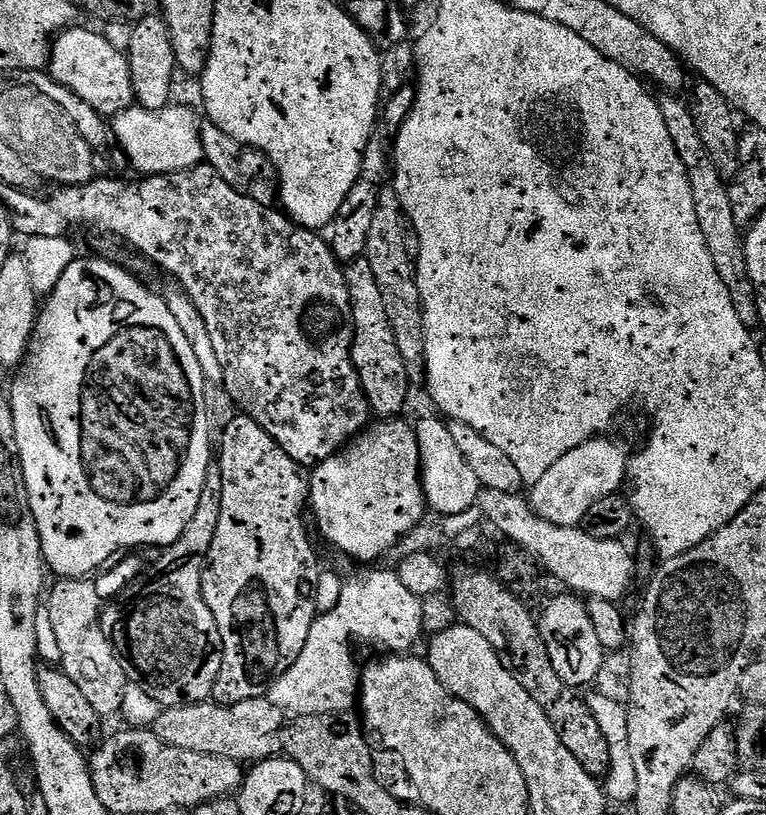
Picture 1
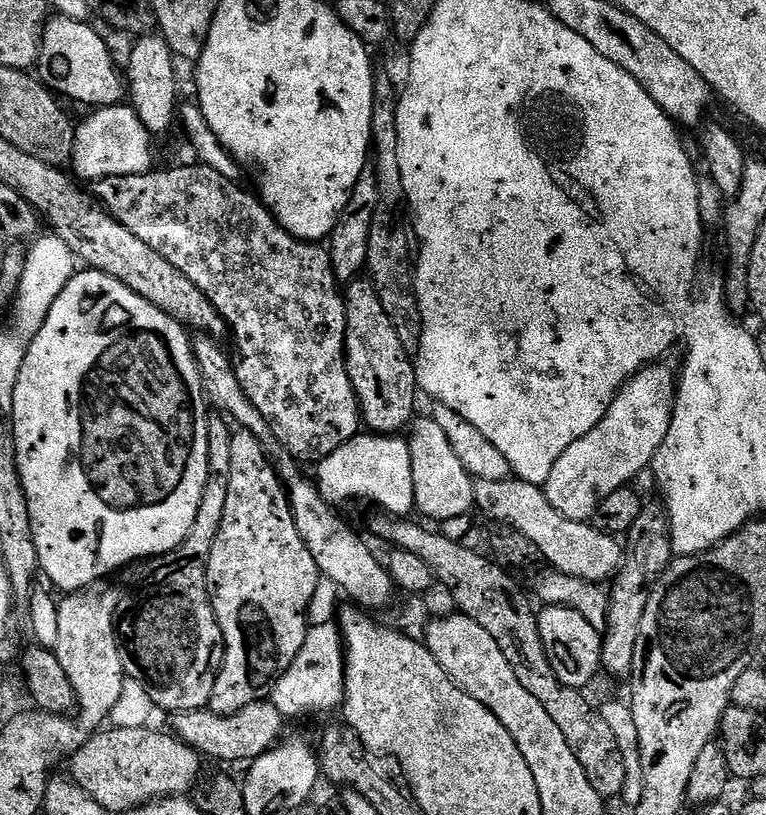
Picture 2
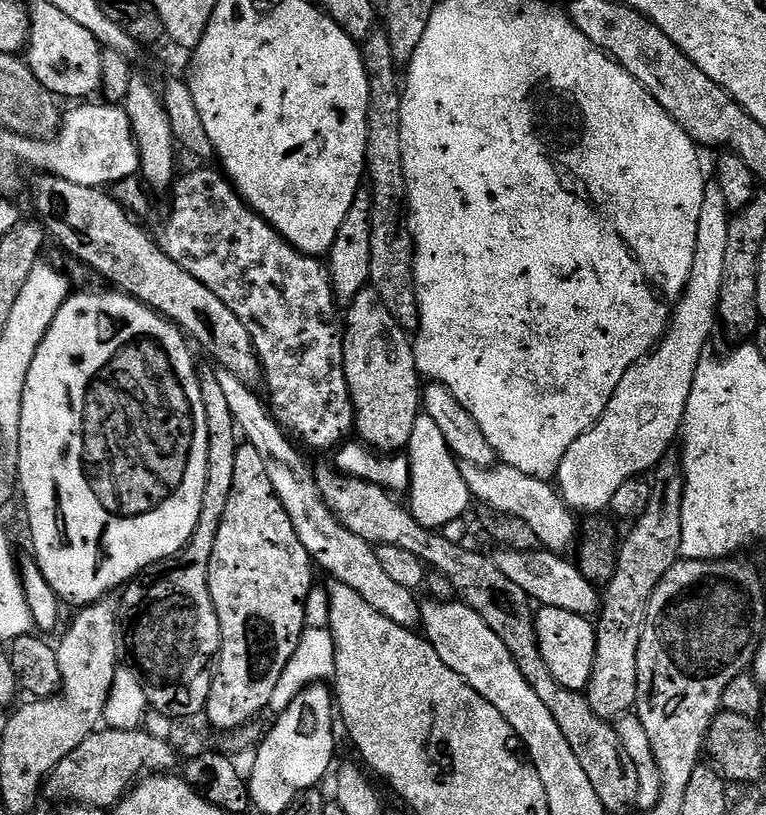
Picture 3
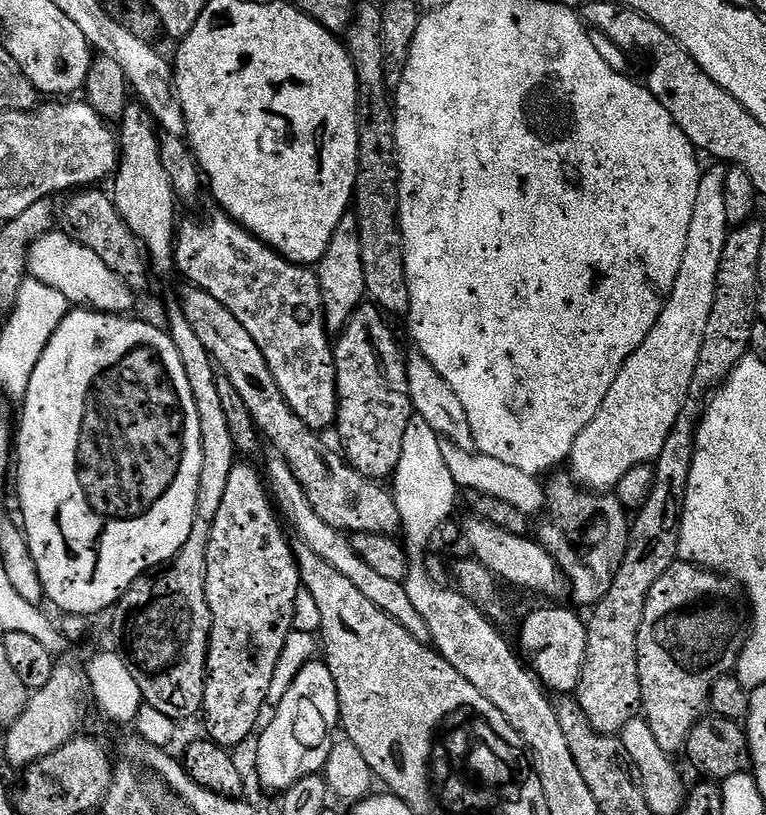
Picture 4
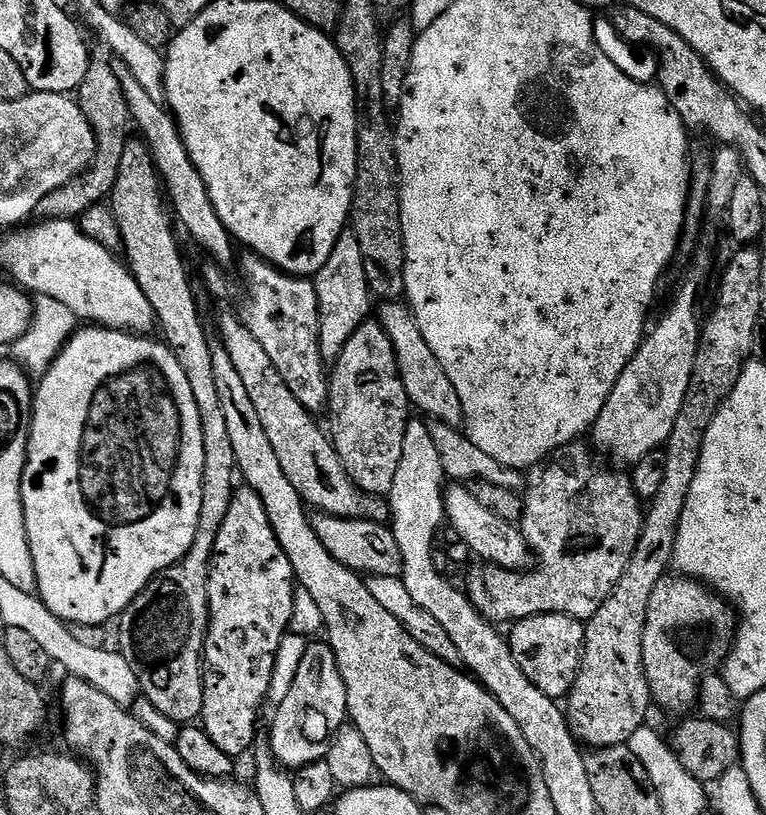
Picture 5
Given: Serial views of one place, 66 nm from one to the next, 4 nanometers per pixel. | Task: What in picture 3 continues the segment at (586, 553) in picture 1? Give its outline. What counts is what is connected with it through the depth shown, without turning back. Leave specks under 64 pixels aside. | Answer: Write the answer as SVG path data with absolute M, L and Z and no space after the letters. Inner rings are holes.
M499 462L493 464L491 468L479 468L469 464L460 464L459 467L473 501L490 506L502 514L514 514L514 518L522 518L522 522L526 522L526 526L534 530L537 545L541 549L564 554L571 546L572 539L575 536L577 539L577 517L549 481L539 480L530 474L522 474L522 470L514 470L509 464Z

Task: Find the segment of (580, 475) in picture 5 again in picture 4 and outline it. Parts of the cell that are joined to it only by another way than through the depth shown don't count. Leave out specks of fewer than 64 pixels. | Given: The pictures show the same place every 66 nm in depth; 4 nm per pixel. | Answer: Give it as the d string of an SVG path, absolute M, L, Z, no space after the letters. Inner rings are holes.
M564 474L564 476L553 475L552 481L547 481L546 484L546 511L543 513L542 519L544 521L540 524L540 536L538 535L538 543L546 549L554 558L554 562L564 572L564 579L567 587L572 587L572 596L580 604L588 604L587 606L594 606L606 594L606 590L610 590L610 586L614 582L614 578L618 574L618 570L622 566L622 562L626 558L626 550L628 549L628 534L630 531L630 516L626 509L622 506L622 502L615 496L615 494L597 494L591 490L585 490L579 487L571 475Z

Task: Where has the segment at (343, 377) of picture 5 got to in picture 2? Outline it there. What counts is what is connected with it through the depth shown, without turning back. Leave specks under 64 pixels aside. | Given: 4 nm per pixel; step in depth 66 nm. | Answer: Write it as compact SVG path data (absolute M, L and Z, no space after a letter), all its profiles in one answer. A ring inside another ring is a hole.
M371 278L351 281L344 292L344 305L344 357L360 403L363 423L372 434L403 433L417 415L418 385L413 357L402 346L402 338L398 338L398 330L394 330L394 322L390 322L390 314L386 314L386 306L382 306L382 298L378 298L378 290Z

